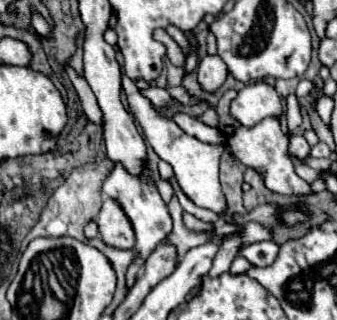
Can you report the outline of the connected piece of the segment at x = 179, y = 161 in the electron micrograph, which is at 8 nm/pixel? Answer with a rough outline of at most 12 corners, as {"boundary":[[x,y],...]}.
{"boundary":[[122,74],[132,117],[198,207],[224,215],[220,145],[184,135]]}

